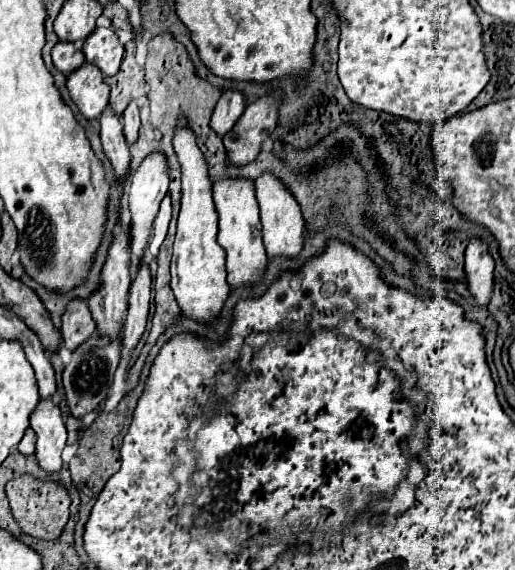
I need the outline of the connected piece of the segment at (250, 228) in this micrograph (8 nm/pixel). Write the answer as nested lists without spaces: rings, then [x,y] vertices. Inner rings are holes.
[[[223,179],[213,183],[213,199],[219,211],[219,245],[227,253],[227,281],[231,287],[249,285],[261,279],[267,253],[261,235],[259,203],[251,179]]]

